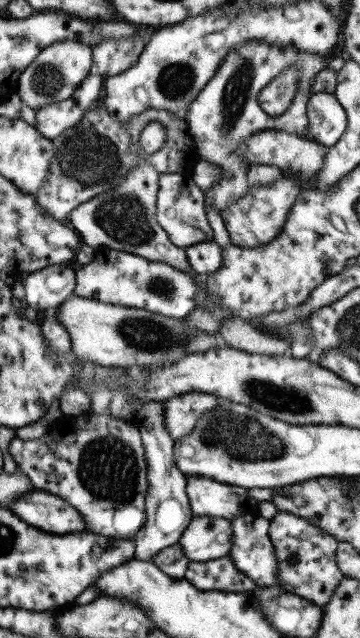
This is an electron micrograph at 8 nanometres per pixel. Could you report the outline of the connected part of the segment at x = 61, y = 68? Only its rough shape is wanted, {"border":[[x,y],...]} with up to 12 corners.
{"border":[[55,42],[18,78],[22,103],[67,100],[93,71],[92,47]]}

